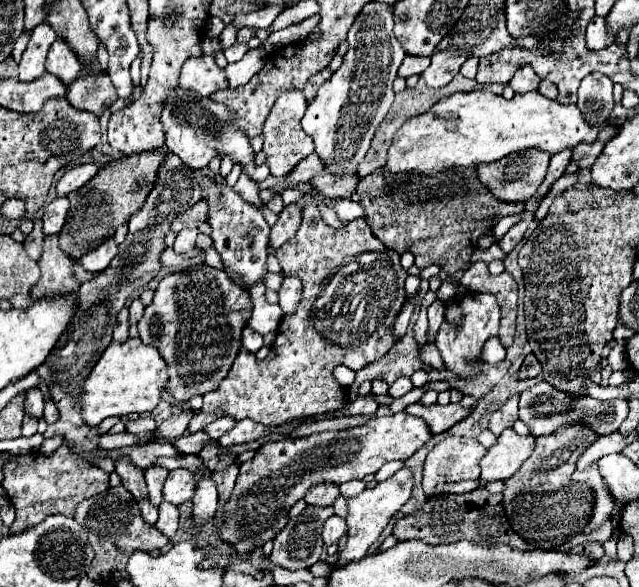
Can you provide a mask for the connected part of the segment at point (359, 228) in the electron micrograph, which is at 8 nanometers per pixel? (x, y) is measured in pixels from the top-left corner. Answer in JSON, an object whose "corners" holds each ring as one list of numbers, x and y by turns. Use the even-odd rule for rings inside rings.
{"corners":[[306,205,306,207,302,209,302,225,300,225,298,233,296,233,286,245,282,245,282,247,276,251,276,257,278,257,280,267,282,267,282,271,284,271,286,275,294,275,294,277,298,277,298,279,302,281,304,293,302,293,302,301,300,301,300,305,298,305,298,311,296,311,294,315,290,315,288,321,282,321,282,323,280,323,278,331,276,331,276,341,274,341,274,345,270,347,270,355,268,355,268,357,262,359,262,361,258,361,255,354,245,349,240,350,240,353,238,353,234,360,232,369,230,369,230,373,228,373,228,377,220,383,220,387,218,387,216,391,210,391,210,393,204,395,204,407,202,407,202,411,214,411,216,407,222,407,224,413,230,415,230,417,234,417,236,421,248,417,248,419,252,419,252,421,256,421,256,423,262,423,262,425,280,425,280,423,290,421,290,419,294,419,294,417,310,417,310,415,318,415,318,413,326,413,326,411,338,411,338,409,342,409,349,401,348,398,346,398,347,391,343,390,343,387,332,377,332,369,338,367,338,365,346,365,346,367,358,371,358,369,366,367,368,363,378,361,380,357,384,357,386,351,390,351,390,349,394,347,394,343,398,341,396,335,394,335,394,321,396,321,396,315,400,313,402,303,404,303,404,299,406,299,406,291,404,291,406,273,404,273,402,267,400,267,400,255,398,255,396,251,386,249,386,247,372,235,372,231,370,231,370,227,366,225,364,219,354,219,354,221,350,221,348,225,344,225,342,229,334,229,334,227,330,227,330,225,326,225,326,223,322,221,322,217,320,217,316,205]]}

